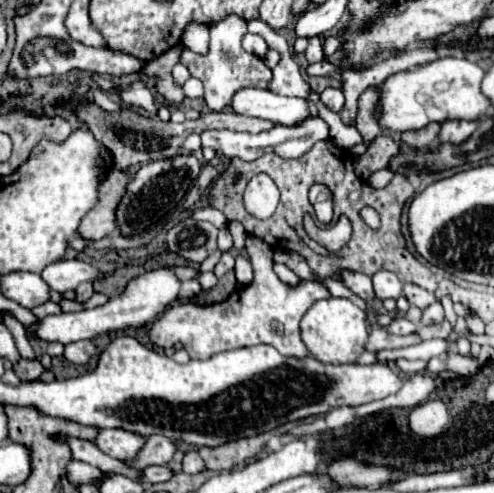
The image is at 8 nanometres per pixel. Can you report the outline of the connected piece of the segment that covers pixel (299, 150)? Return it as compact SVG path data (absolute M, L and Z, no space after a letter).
M314 116L314 118L304 120L300 126L292 126L292 128L272 126L270 130L258 132L258 134L232 132L232 130L210 130L210 132L202 134L202 146L210 146L218 156L224 156L224 158L230 158L230 160L240 158L240 160L252 162L252 160L268 154L268 152L274 152L274 154L278 154L282 158L298 158L304 152L308 152L316 142L328 140L328 138L330 138L328 124L322 118Z

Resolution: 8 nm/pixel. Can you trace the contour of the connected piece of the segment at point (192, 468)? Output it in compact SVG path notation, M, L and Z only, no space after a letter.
M186 452L182 466L184 466L182 470L184 470L186 474L198 474L198 472L202 472L202 470L206 468L206 466L204 466L204 460L200 458L198 452Z

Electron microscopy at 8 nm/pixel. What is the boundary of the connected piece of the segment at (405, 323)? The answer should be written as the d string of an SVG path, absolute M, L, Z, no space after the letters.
M396 316L388 326L384 326L384 330L390 334L410 334L410 332L416 332L416 326L410 320Z

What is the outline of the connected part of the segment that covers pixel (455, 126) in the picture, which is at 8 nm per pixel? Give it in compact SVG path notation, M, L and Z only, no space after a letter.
M448 120L440 128L440 142L450 142L450 144L462 144L472 136L472 132L478 128L478 122L468 122L468 120Z

